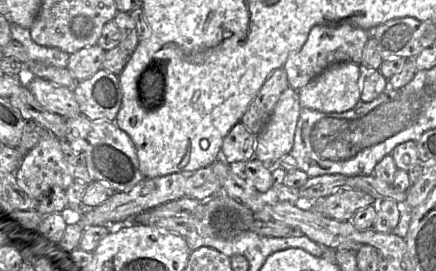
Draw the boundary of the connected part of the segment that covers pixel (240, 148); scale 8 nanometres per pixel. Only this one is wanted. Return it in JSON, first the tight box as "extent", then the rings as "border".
{"extent":[221,122,256,163],"border":[[[242,122],[236,123],[224,137],[221,152],[228,163],[239,163],[254,157],[256,136]]]}

